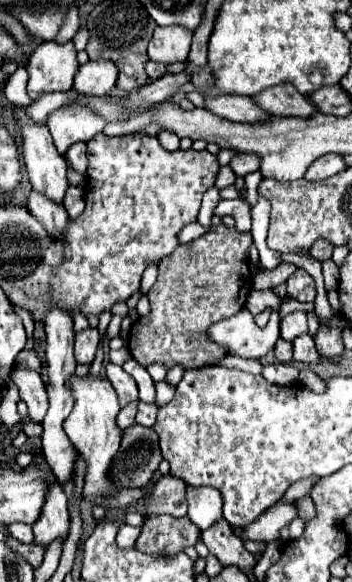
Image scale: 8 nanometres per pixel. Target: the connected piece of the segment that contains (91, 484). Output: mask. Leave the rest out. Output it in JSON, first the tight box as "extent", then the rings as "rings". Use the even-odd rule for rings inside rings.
{"extent":[65,373,145,509],"rings":[[[73,373],[69,377],[69,385],[71,385],[75,405],[73,405],[71,415],[65,419],[65,433],[71,439],[71,443],[77,447],[79,455],[83,455],[87,461],[87,477],[85,477],[85,489],[83,489],[85,497],[89,497],[97,505],[103,505],[105,509],[121,509],[121,507],[129,507],[131,503],[135,503],[139,499],[145,499],[143,489],[115,491],[111,487],[111,483],[107,481],[107,471],[109,471],[111,459],[117,453],[119,441],[121,441],[121,429],[115,425],[115,417],[121,409],[115,389],[103,375],[91,377],[91,373],[87,373],[83,377]],[[107,495],[113,495],[113,497],[107,497]]]}

